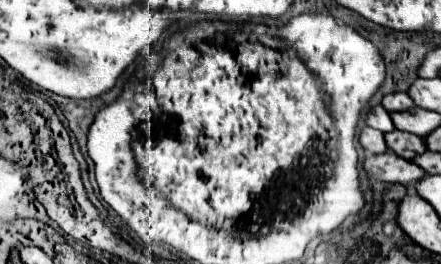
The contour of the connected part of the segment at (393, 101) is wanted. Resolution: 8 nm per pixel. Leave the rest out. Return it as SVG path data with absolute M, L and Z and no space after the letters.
M397 92L397 94L387 94L387 96L383 98L383 106L385 106L389 112L403 112L403 110L413 108L415 102L409 98L409 94Z

